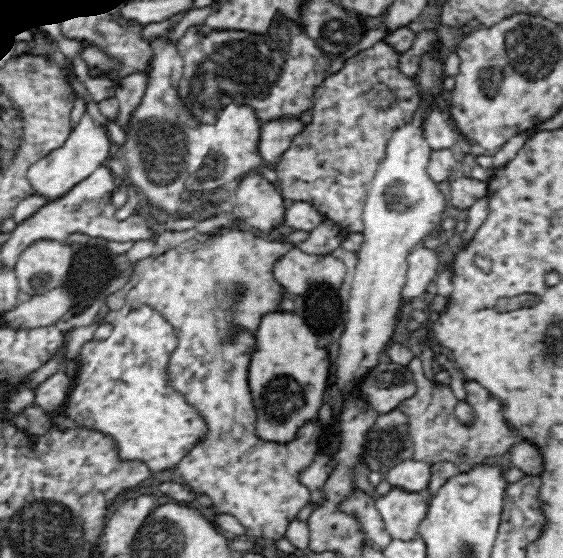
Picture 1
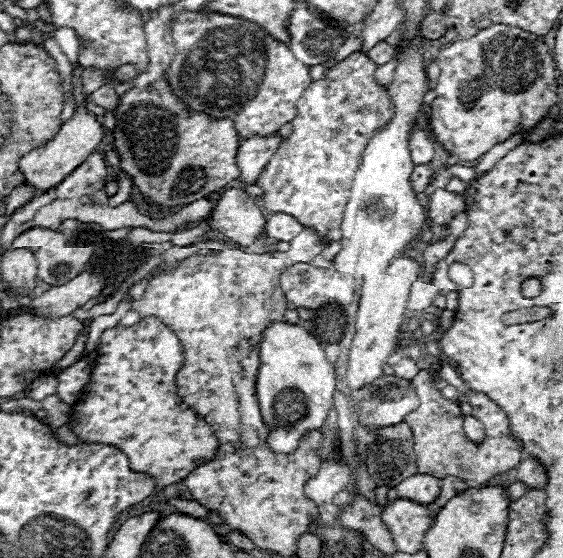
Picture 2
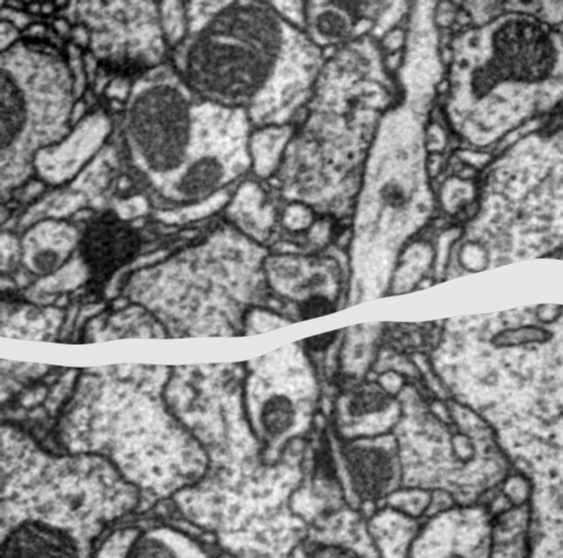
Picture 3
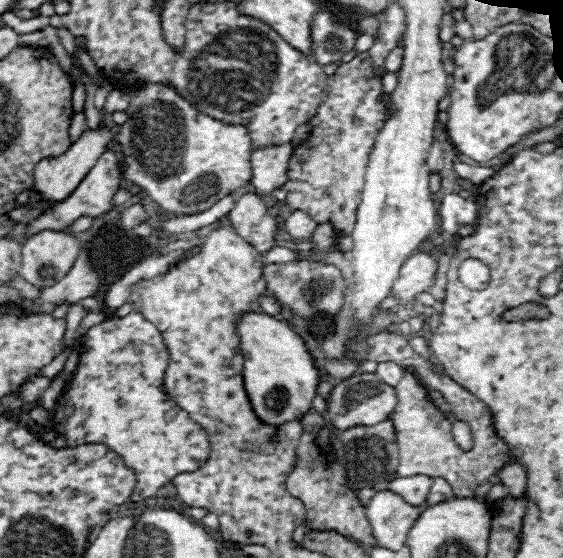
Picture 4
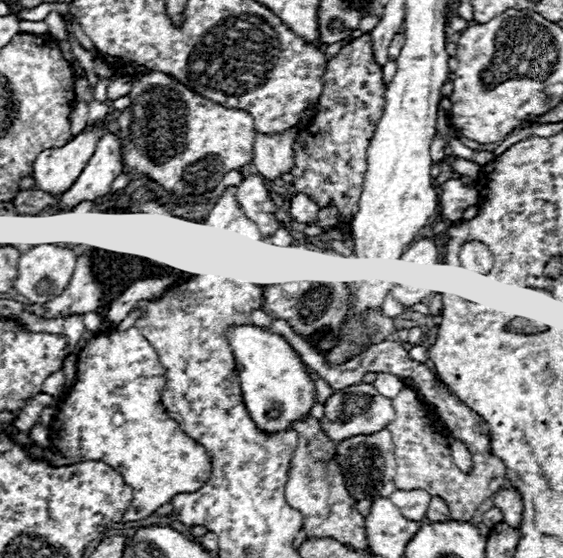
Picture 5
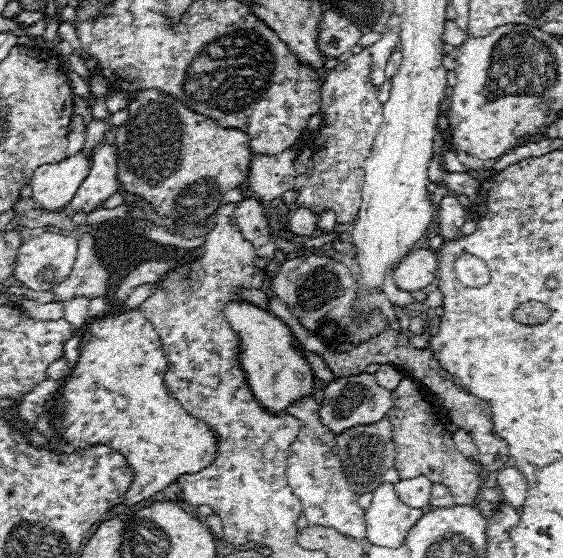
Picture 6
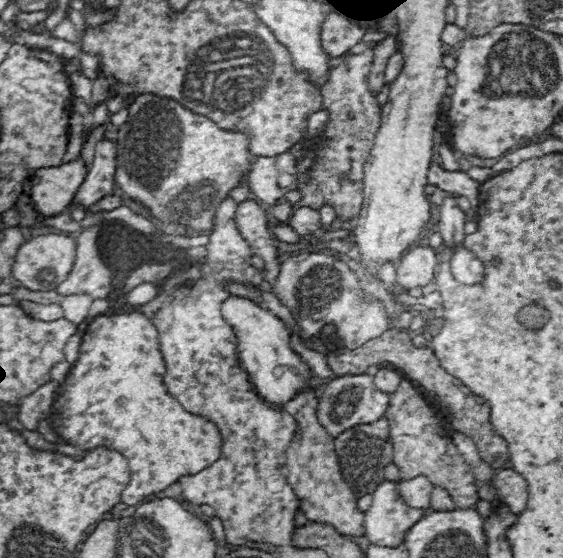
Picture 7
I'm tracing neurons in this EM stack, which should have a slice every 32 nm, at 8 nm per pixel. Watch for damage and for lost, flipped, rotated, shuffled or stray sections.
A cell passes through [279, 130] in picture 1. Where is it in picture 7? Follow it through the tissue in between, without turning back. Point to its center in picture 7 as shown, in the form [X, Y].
[271, 177]

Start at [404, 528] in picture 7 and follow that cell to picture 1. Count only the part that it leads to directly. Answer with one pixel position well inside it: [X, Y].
[403, 512]

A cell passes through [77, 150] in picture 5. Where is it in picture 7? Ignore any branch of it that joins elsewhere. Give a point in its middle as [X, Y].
[54, 189]

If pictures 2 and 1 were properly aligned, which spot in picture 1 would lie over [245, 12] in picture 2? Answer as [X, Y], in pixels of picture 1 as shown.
[252, 25]

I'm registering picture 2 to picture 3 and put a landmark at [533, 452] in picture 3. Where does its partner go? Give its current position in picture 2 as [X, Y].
[546, 437]

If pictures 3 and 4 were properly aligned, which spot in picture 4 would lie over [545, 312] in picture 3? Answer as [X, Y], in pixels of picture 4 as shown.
[543, 289]

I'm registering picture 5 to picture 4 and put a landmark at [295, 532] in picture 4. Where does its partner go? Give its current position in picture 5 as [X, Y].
[293, 544]

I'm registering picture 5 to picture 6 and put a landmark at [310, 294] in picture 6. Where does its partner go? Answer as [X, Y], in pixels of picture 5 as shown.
[308, 308]

